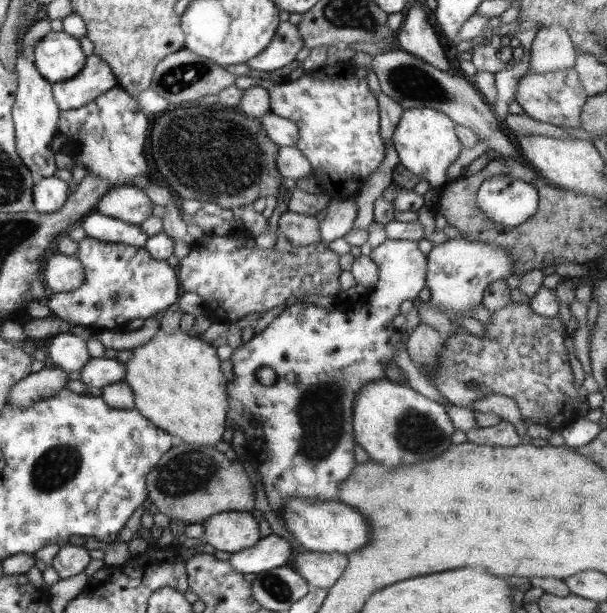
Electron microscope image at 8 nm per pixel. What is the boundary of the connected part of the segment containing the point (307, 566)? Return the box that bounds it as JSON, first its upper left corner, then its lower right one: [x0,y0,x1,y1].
[293,552,348,589]

